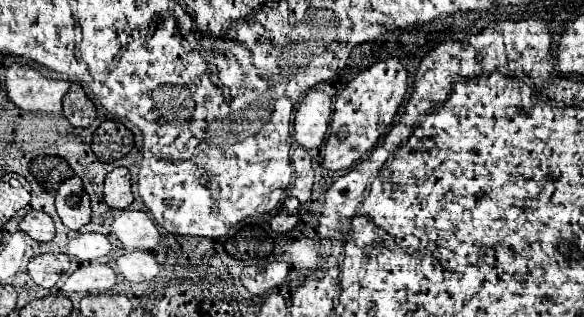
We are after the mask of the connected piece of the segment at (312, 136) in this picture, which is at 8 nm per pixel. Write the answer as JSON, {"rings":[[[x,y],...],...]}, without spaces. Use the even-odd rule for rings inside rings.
{"rings":[[[308,91],[294,115],[294,137],[304,149],[318,149],[330,123],[332,101],[322,91]]]}

